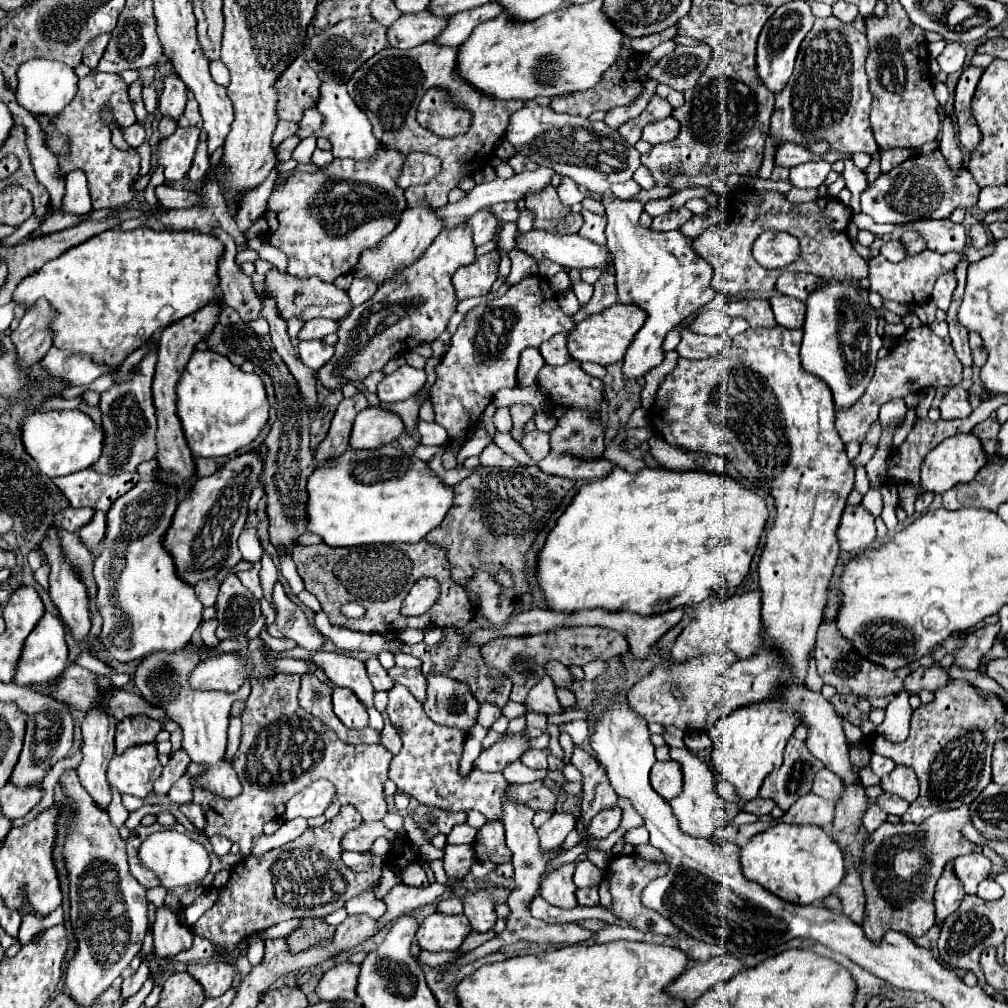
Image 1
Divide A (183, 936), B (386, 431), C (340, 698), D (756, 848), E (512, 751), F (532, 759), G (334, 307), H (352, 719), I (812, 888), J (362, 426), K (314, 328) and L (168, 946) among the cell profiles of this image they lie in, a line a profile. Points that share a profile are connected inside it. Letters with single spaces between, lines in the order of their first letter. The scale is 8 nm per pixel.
A L
B J
C H
D I
E
F
G
K

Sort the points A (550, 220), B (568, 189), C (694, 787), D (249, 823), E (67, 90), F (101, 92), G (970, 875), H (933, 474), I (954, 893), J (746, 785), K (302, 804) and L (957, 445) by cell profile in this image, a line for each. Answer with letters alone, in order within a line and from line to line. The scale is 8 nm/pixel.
A
B
C
D
E
F
G
H L
I
J
K

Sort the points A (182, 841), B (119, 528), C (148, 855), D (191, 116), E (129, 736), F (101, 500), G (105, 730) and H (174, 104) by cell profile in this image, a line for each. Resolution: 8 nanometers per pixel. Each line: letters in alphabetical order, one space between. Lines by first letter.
A C
B
D
E
F
G
H

